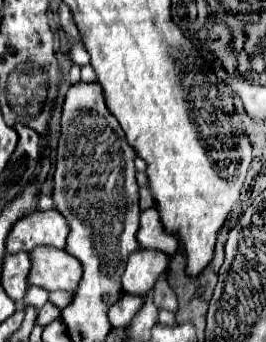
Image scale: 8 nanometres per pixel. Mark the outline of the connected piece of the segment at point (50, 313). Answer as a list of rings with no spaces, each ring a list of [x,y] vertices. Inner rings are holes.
[[[45,303],[41,309],[39,309],[39,319],[37,319],[37,323],[39,325],[49,325],[51,321],[55,321],[59,317],[59,307],[55,307],[53,303]]]

